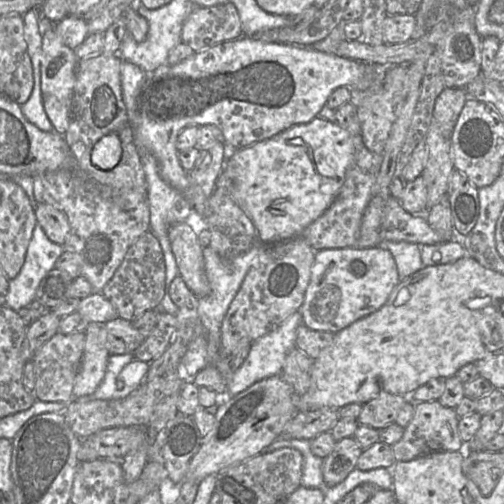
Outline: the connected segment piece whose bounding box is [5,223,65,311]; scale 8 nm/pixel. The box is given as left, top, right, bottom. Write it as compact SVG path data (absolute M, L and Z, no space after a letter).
M37 223L19 274L9 280L5 305L17 311L35 299L41 280L55 267L64 246L52 242Z

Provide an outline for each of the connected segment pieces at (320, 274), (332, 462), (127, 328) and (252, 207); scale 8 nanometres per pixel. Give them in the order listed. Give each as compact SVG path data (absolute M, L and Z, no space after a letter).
M377 246L319 250L315 252L310 282L298 311L306 327L336 333L380 309L399 282L395 260L384 248Z
M354 437L336 441L333 451L323 458L322 475L327 486L333 487L356 468L359 456L363 452Z
M117 317L104 323L106 330L106 349L110 355L133 353L144 341L132 322Z
M316 117L269 139L235 149L225 161L224 172L233 182L233 198L252 220L260 244L272 244L301 237L305 228L320 217L334 201L347 169L356 165L354 159L354 136L336 122Z

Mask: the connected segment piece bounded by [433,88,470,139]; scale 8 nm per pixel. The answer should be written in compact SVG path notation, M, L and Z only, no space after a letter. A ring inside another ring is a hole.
M445 88L437 97L433 118L444 137L451 139L458 117L468 99L464 88Z

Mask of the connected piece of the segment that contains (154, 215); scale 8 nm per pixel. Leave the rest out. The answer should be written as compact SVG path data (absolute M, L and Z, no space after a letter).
M149 154L143 156L143 168L147 182L148 200L150 208L150 228L149 230L157 238L160 243L164 262L166 267L165 273L165 294L160 303L160 309L168 314L175 315L178 312L178 307L173 303L170 296L170 286L173 279L179 274L178 267L174 254L172 252L171 244L169 241L168 231L169 228L176 223L185 222L186 218L191 214L191 206L185 197L176 189L166 183L160 175L159 167L156 159Z

